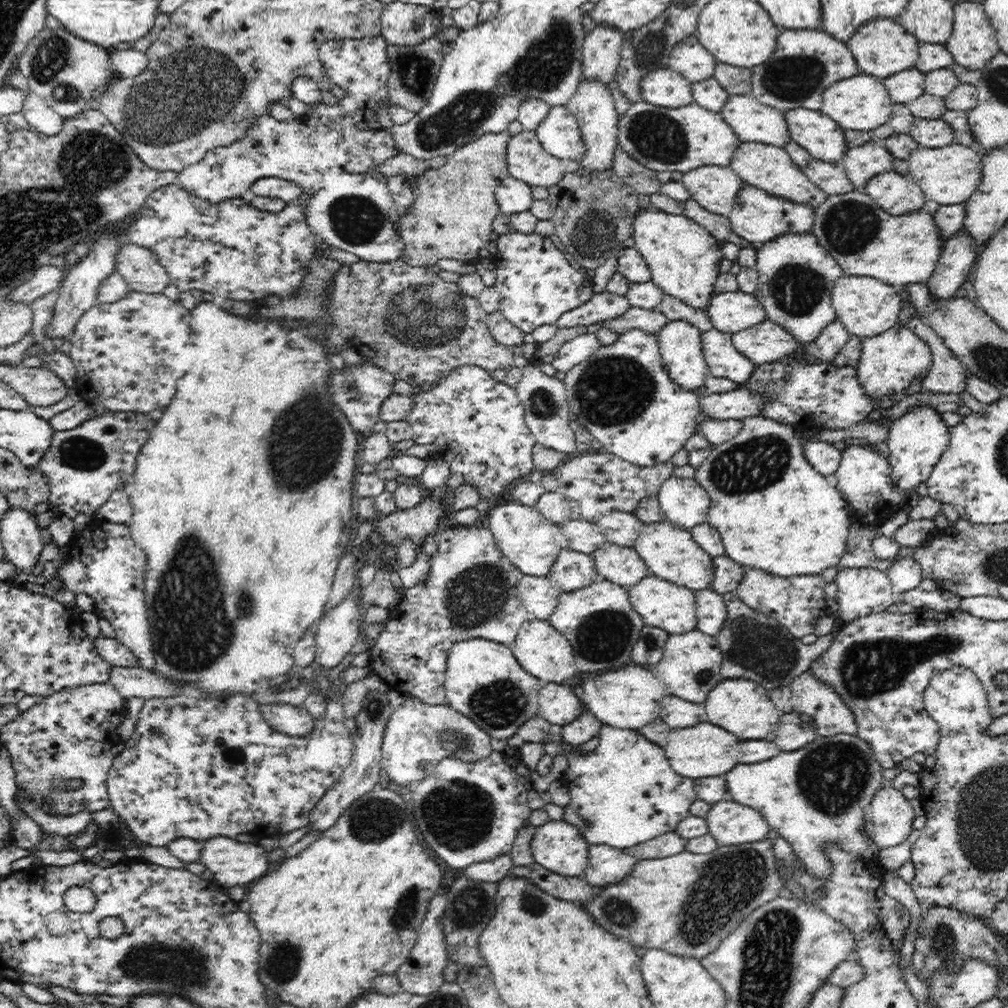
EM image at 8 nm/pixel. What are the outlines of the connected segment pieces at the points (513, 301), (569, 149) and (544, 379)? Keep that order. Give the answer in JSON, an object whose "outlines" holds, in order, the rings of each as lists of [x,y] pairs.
{"outlines":[[[[512,232],[500,235],[497,245],[493,260],[498,265],[494,288],[501,296],[499,311],[525,334],[544,324],[556,325],[562,314],[592,298],[592,279],[574,269],[566,254],[555,248],[549,237]]],[[[567,105],[552,106],[534,132],[543,149],[560,160],[578,160],[584,154],[580,127]]],[[[531,362],[521,369],[522,378],[515,389],[525,410],[525,423],[535,436],[537,443],[566,454],[576,451],[574,431],[570,427],[568,415],[571,410],[561,376],[548,376],[542,372],[540,364],[534,365]]]]}

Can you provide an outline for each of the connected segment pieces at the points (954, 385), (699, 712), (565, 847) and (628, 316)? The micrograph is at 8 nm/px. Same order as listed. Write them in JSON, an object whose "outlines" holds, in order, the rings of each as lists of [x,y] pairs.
{"outlines":[[[[914,316],[906,326],[925,340],[932,351],[932,364],[923,388],[940,394],[960,394],[967,390],[967,368],[959,362],[935,330],[920,317]]],[[[666,694],[664,702],[660,706],[662,706],[659,710],[661,719],[673,730],[696,726],[696,724],[708,720],[706,712],[704,712],[704,704],[694,704],[694,702],[682,700],[678,696]]],[[[547,820],[531,840],[535,863],[565,877],[578,877],[588,866],[589,842],[568,822]]],[[[631,307],[618,317],[602,320],[600,328],[608,328],[618,335],[628,332],[632,328],[658,334],[666,323],[669,323],[666,316],[657,310]]]]}

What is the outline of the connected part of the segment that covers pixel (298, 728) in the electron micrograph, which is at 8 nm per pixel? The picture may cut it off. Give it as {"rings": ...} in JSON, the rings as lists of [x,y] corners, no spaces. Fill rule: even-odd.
{"rings":[[[273,702],[260,704],[260,710],[270,728],[290,736],[308,734],[315,727],[315,719],[303,705]]]}

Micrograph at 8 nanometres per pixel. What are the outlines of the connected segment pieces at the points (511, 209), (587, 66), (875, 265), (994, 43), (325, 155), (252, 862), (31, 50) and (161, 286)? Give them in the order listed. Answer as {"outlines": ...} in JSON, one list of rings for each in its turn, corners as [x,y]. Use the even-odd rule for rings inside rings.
{"outlines":[[[[510,174],[497,187],[495,198],[500,213],[508,216],[529,211],[534,203],[532,188]]],[[[598,25],[585,36],[582,51],[582,81],[600,81],[606,87],[619,71],[623,33],[608,25]]],[[[865,192],[830,196],[815,208],[813,236],[849,275],[876,278],[889,285],[926,283],[938,266],[946,239],[934,220],[935,206],[894,216],[882,210]]],[[[974,2],[955,4],[954,24],[945,47],[952,53],[955,65],[983,69],[1000,52],[996,29],[983,6]]],[[[382,35],[324,41],[318,50],[318,61],[329,80],[344,90],[344,96],[333,104],[322,100],[308,104],[310,112],[286,122],[270,114],[258,116],[242,138],[230,146],[215,148],[200,162],[186,166],[177,174],[175,184],[194,197],[220,203],[241,198],[262,178],[282,178],[300,186],[303,193],[316,194],[324,186],[328,168],[340,168],[352,174],[369,174],[370,170],[376,170],[400,152],[391,131],[380,125],[377,115],[380,109],[392,105],[387,83],[391,72],[386,46]]],[[[214,836],[202,841],[198,862],[214,874],[215,882],[223,888],[236,884],[248,887],[271,870],[267,852],[259,844],[238,842],[235,838],[227,836]]],[[[45,27],[27,44],[17,58],[15,69],[20,70],[28,83],[28,90],[43,98],[62,118],[72,118],[91,108],[91,101],[106,84],[117,76],[111,65],[111,51],[86,42],[66,28]]],[[[129,242],[118,254],[116,272],[128,284],[130,291],[139,293],[160,294],[171,284],[169,274],[152,251]]]]}

